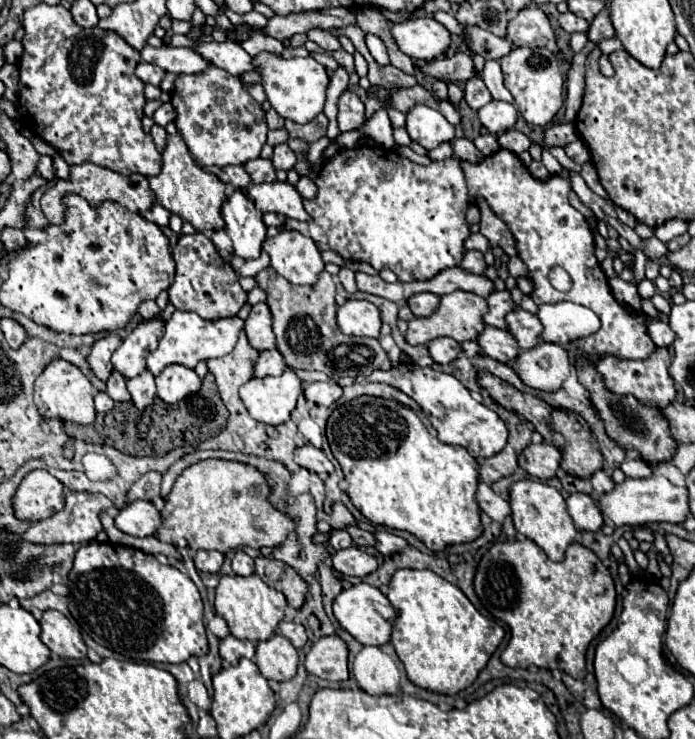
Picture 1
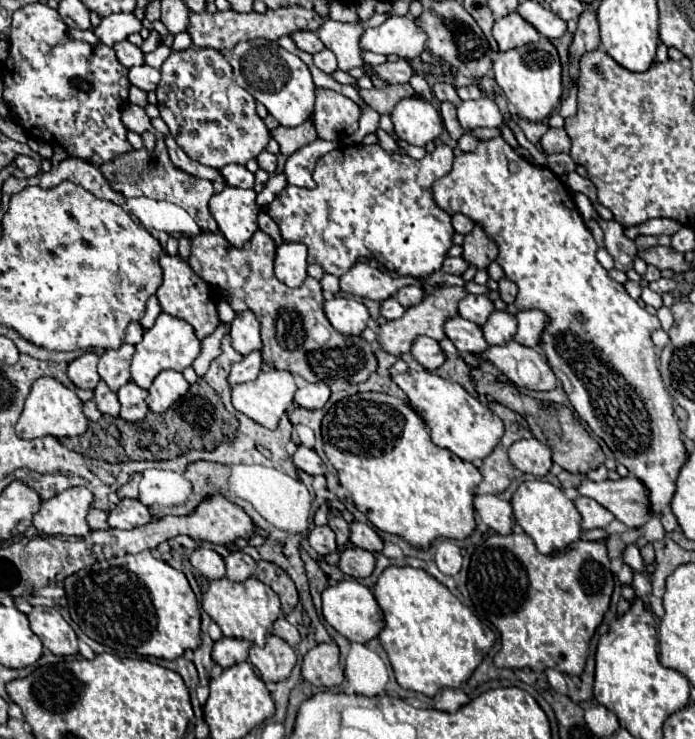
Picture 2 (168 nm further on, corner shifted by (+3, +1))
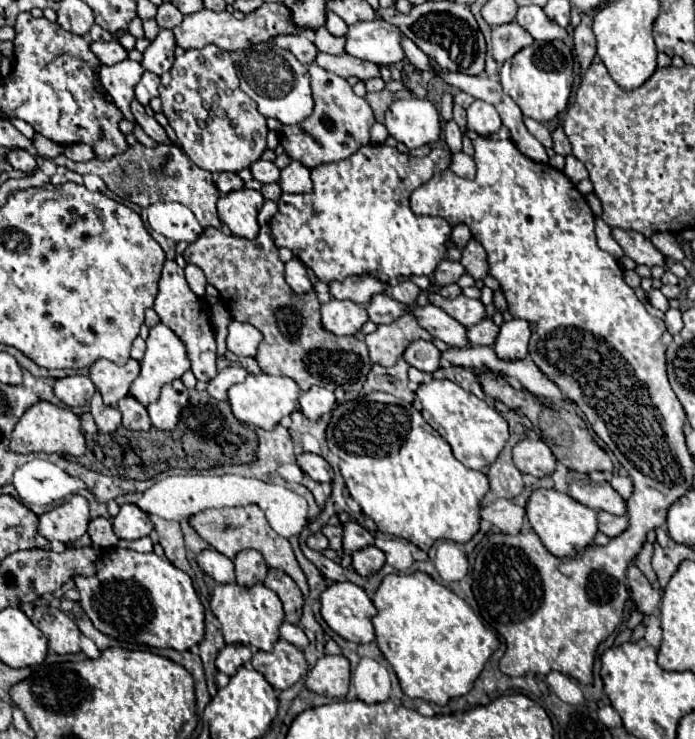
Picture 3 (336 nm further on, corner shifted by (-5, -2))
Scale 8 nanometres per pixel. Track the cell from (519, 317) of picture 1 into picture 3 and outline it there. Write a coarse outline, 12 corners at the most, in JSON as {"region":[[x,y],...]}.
{"region":[[485,318],[467,328],[467,340],[475,346],[495,342],[493,320]]}

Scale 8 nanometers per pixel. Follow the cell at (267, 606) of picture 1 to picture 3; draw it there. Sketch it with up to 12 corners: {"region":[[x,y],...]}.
{"region":[[217,584],[211,610],[227,644],[263,652],[283,604],[263,584]]}

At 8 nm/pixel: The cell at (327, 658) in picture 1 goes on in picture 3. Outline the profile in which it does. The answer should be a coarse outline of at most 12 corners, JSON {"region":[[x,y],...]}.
{"region":[[323,656],[305,686],[327,698],[349,690],[345,656]]}

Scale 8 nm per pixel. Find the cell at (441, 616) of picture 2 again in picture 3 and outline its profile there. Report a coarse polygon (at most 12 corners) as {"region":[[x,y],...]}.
{"region":[[425,572],[385,576],[377,648],[401,690],[445,706],[499,646]]}

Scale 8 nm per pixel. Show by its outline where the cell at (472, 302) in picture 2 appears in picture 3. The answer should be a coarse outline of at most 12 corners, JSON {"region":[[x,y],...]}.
{"region":[[429,294],[429,302],[445,310],[463,326],[485,318],[481,300],[467,296],[443,298]]}

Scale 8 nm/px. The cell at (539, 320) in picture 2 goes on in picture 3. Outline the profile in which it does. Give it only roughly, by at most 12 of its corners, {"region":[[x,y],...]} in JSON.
{"region":[[503,322],[493,350],[501,360],[527,358],[531,328]]}

